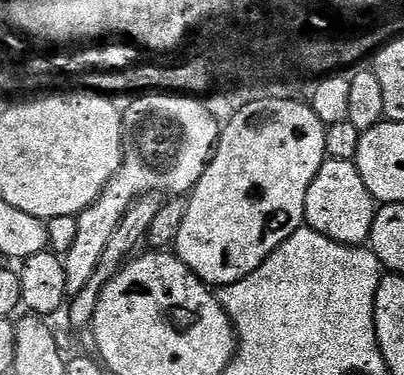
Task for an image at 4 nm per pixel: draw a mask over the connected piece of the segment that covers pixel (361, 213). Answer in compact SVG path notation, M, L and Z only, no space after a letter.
M325 159L306 190L304 224L334 242L364 246L369 243L378 201L370 194L355 160Z

